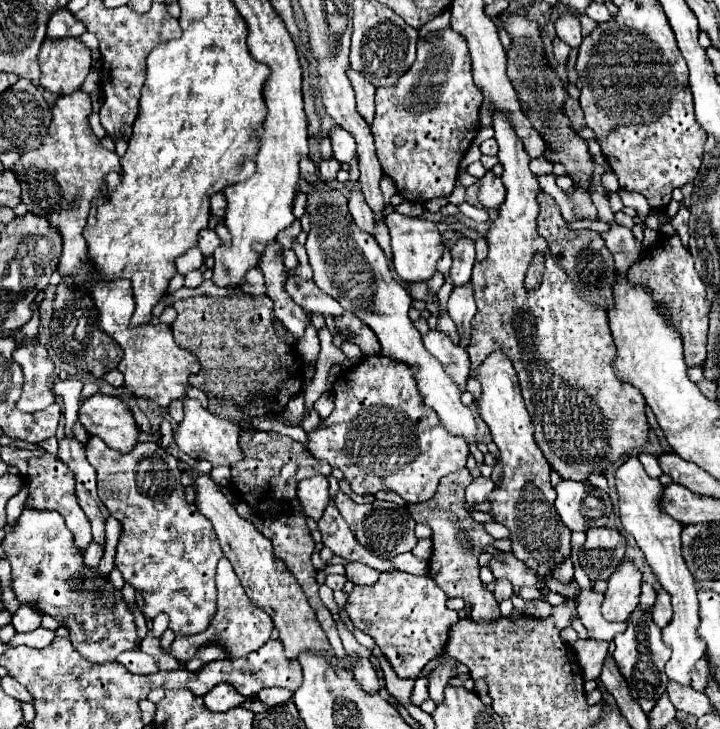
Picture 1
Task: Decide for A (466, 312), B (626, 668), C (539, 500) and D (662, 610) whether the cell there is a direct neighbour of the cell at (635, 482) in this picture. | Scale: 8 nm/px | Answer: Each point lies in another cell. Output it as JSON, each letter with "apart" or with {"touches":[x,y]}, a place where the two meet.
{"A":"apart","B":{"touches":[670,654]},"C":"apart","D":{"touches":[671,606]}}

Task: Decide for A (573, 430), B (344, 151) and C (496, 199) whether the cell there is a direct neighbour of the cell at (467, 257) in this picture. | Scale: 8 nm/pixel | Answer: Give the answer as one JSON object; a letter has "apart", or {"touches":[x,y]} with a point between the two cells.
{"A":{"touches":[471,271]},"B":"apart","C":"apart"}

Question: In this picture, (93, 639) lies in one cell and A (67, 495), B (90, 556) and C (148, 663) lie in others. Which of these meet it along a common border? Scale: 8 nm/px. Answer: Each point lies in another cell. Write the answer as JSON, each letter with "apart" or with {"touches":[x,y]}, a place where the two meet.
{"A":{"touches":[64,523]},"B":{"touches":[85,564]},"C":{"touches":[122,652]}}

